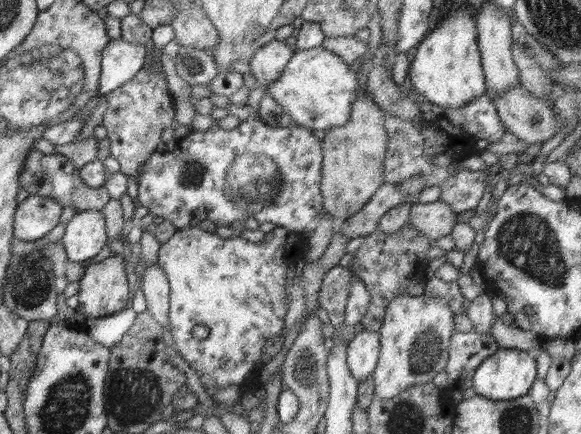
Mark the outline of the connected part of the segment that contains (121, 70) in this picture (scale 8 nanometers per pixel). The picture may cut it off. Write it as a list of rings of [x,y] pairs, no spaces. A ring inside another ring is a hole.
[[[112,39],[104,48],[101,60],[101,76],[98,94],[107,96],[143,70],[146,48],[140,44],[131,44],[123,39]]]

